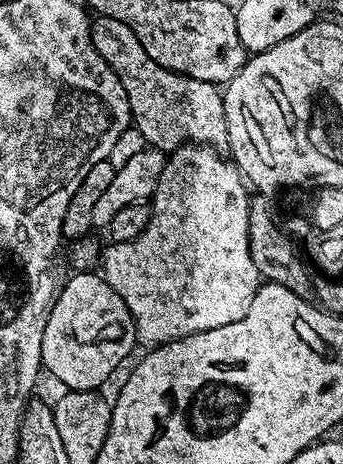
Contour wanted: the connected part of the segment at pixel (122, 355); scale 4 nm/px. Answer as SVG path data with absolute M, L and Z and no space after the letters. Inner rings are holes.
M90 271L88 273L74 272L72 274L73 278L70 279L66 285L62 284L60 286L59 292L53 298L53 305L49 309L49 318L47 319L47 327L43 331L43 351L41 352L41 363L44 372L50 373L59 384L65 385L66 390L69 391L97 391L102 387L101 384L124 363L129 357L129 352L133 349L133 344L138 344L139 338L137 335L137 328L133 322L133 316L131 311L127 311L127 303L123 303L123 299L119 299L117 292L112 289L110 285L105 281L104 276L98 275L96 272Z

